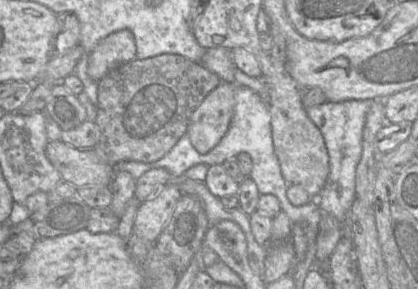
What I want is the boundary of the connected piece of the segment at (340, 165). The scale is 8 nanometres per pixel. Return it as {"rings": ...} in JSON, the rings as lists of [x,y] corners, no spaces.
{"rings":[[[353,99],[342,102],[326,102],[306,108],[311,121],[321,131],[329,156],[329,174],[316,199],[321,211],[344,222],[349,218],[356,199],[356,169],[362,156],[363,129],[366,115],[373,99]]]}

